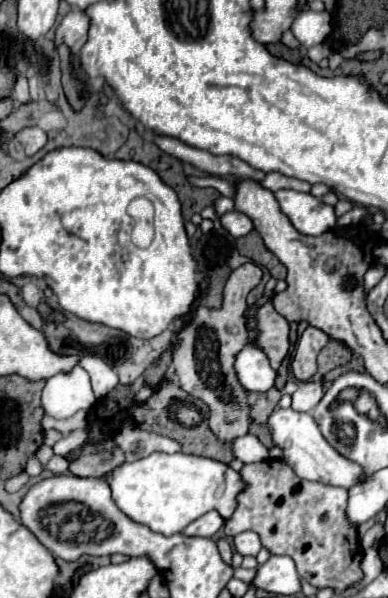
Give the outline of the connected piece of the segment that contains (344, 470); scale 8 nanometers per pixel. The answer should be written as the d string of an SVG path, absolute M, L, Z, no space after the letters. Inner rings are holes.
M277 408L271 416L269 416L269 428L273 432L273 440L275 444L283 450L283 460L297 472L299 478L305 480L317 480L323 484L331 484L337 488L345 488L349 490L355 484L361 484L367 474L363 472L363 468L359 468L359 464L355 464L353 460L347 460L345 456L341 456L319 432L319 426L315 424L315 420L311 418L311 414L305 412L295 412L295 410L283 410Z

